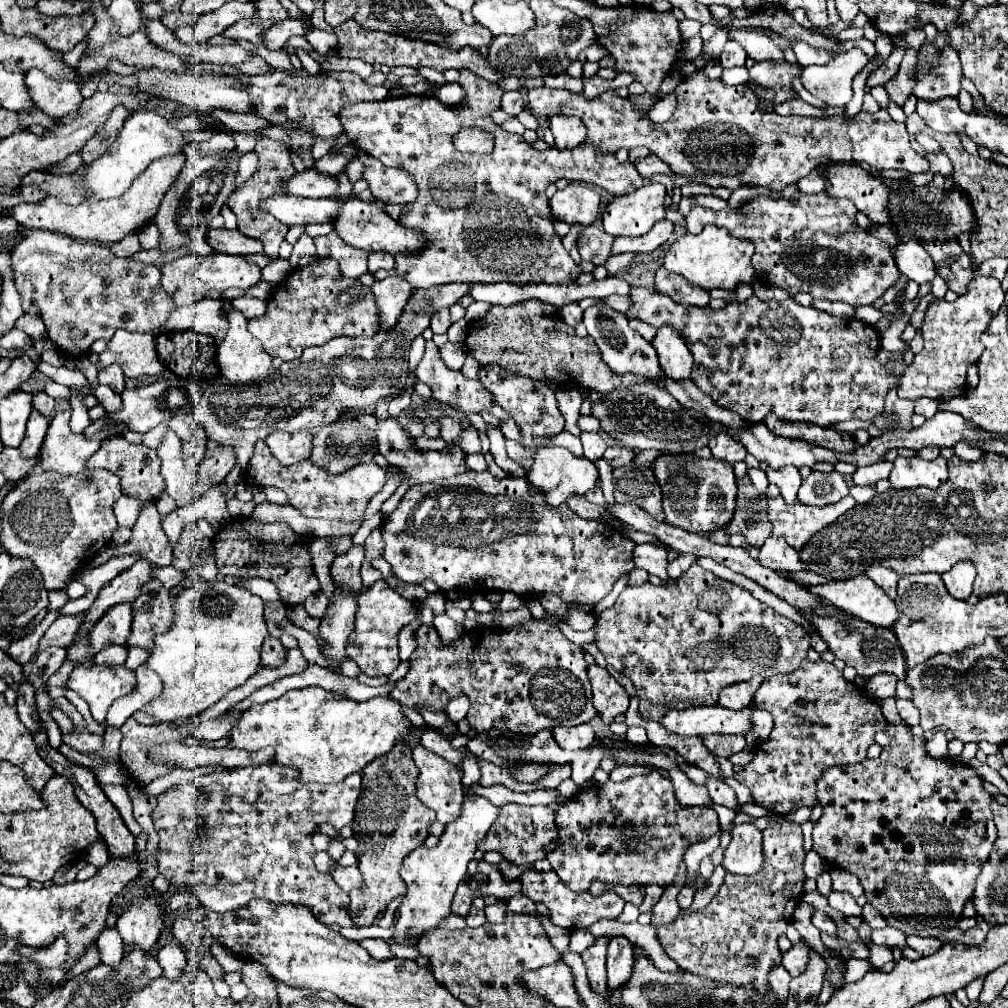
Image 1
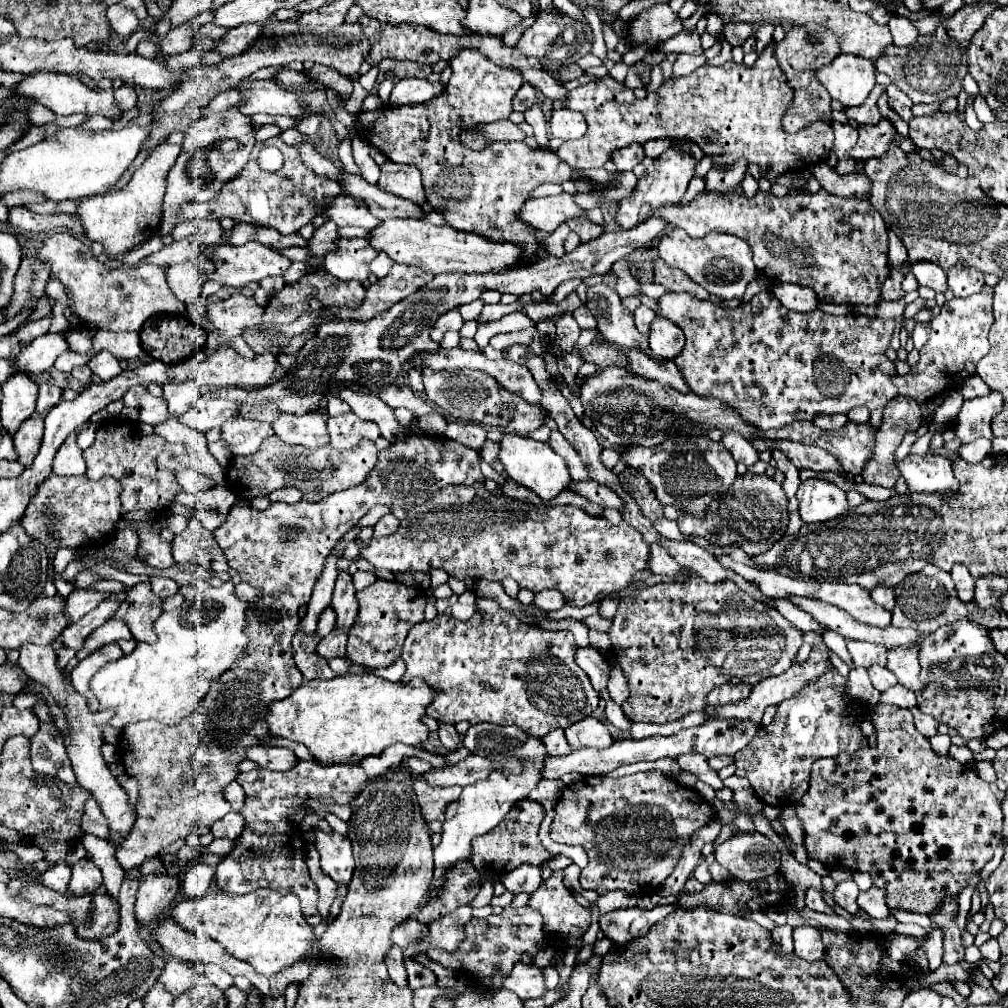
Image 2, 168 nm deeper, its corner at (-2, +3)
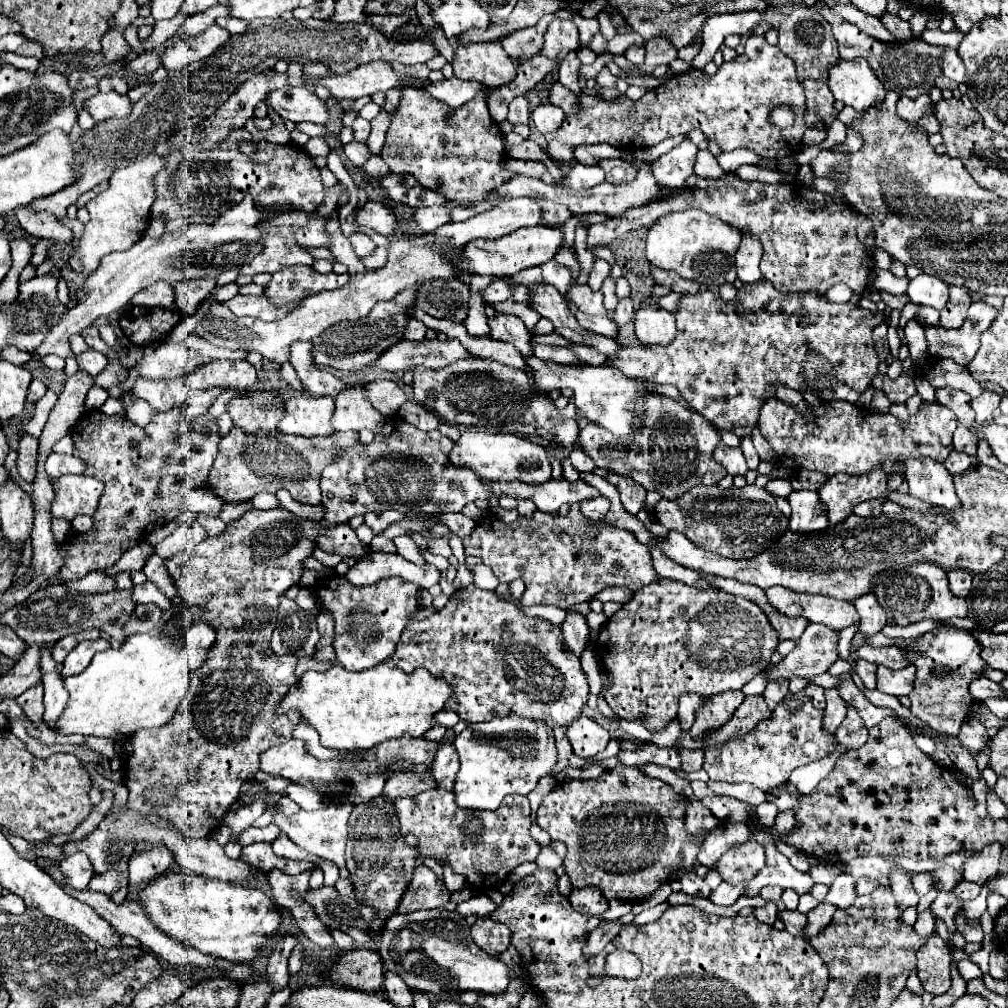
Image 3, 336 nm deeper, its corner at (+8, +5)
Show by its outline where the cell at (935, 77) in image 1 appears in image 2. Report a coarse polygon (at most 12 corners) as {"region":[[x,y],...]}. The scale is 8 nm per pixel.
{"region":[[996,1],[962,7],[932,35],[888,45],[876,71],[914,103],[956,97],[966,47]]}

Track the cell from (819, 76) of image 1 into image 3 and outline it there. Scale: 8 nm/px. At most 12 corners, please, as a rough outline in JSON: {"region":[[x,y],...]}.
{"region":[[866,59],[828,69],[834,99],[856,111],[880,107],[886,93]]}

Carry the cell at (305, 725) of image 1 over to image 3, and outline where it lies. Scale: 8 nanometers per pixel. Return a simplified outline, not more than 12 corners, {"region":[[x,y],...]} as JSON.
{"region":[[388,663],[304,673],[300,711],[324,747],[422,737],[450,691]]}

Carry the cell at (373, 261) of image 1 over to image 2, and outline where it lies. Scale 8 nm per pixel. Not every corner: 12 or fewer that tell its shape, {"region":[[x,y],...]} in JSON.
{"region":[[380,255],[370,263],[372,271],[378,279],[390,271],[394,261]]}

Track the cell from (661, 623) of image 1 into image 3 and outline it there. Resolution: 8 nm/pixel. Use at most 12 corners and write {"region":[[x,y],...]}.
{"region":[[658,579],[598,635],[616,717],[742,689],[778,631],[756,603]]}

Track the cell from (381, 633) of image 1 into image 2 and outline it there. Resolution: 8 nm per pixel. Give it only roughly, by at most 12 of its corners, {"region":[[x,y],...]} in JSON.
{"region":[[378,579],[356,593],[348,659],[388,667],[426,595]]}

